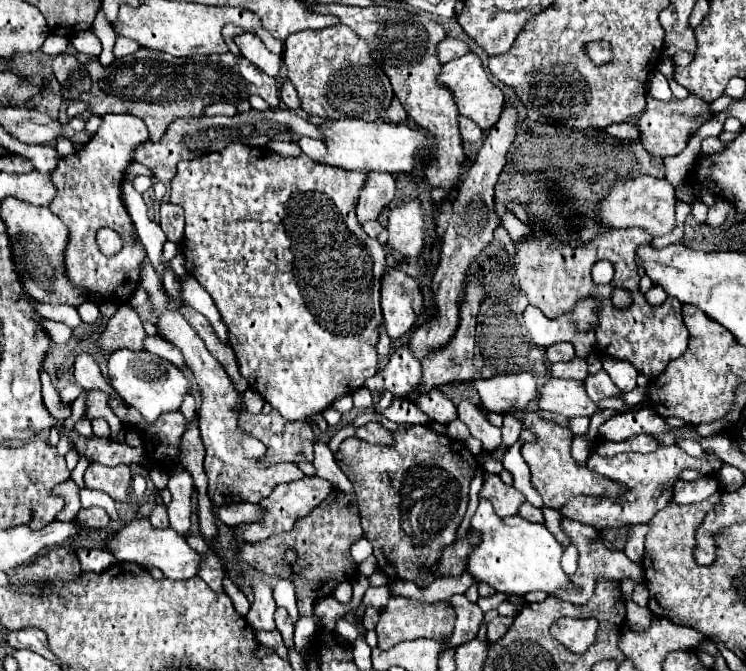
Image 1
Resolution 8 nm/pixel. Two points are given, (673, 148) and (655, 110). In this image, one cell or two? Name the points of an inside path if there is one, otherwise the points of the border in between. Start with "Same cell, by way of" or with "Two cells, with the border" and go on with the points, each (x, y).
Same cell, by way of (657, 129)

